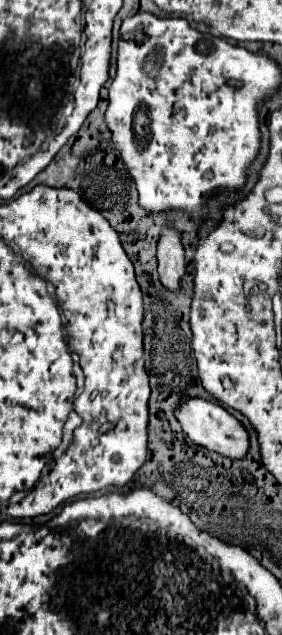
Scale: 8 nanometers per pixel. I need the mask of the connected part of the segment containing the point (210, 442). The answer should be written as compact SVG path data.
M189 398L189 400L179 402L175 406L173 414L175 414L177 422L181 424L183 432L197 446L203 446L207 450L219 452L221 456L227 456L227 458L241 458L241 456L245 456L245 452L249 448L249 436L247 436L245 428L225 408L221 408L219 404L209 402L209 400L201 400L201 398Z

